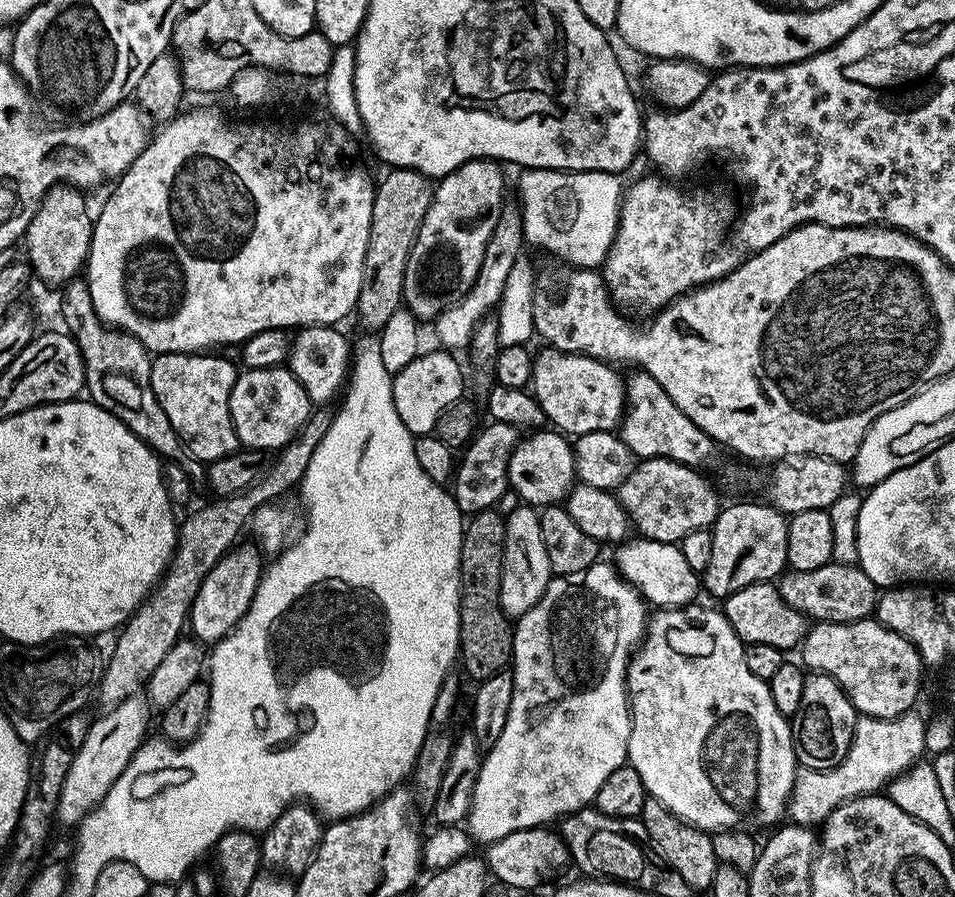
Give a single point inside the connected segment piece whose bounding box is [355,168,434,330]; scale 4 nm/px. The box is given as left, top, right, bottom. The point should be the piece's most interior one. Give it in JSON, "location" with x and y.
{"location":[403,195]}

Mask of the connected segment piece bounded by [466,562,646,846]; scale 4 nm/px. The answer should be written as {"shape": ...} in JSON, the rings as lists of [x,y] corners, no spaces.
{"shape":[[[604,563],[591,564],[586,570],[578,570],[578,574],[553,575],[538,603],[515,621],[510,665],[514,678],[514,702],[510,702],[510,718],[506,718],[506,730],[502,730],[502,738],[498,738],[498,742],[487,749],[484,764],[478,774],[478,782],[474,786],[472,805],[466,821],[471,839],[476,842],[481,840],[481,845],[492,844],[515,831],[551,825],[551,820],[559,821],[565,816],[571,816],[573,812],[589,807],[595,801],[602,782],[606,782],[606,777],[614,774],[614,770],[618,770],[618,766],[622,766],[628,759],[628,739],[632,729],[632,713],[628,711],[628,661],[632,659],[632,653],[639,645],[646,628],[643,623],[635,624],[634,621],[627,620],[616,608],[645,607],[646,601],[611,563]]]}

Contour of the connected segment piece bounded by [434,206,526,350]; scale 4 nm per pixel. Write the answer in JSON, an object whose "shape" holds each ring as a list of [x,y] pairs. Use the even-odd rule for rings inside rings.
{"shape":[[[505,206],[500,212],[498,222],[494,226],[494,234],[486,246],[486,254],[482,258],[482,266],[478,270],[478,278],[474,286],[457,304],[450,305],[445,312],[441,312],[434,321],[436,336],[440,339],[439,347],[444,350],[467,349],[472,343],[474,330],[480,321],[489,315],[488,312],[499,305],[502,290],[506,290],[506,278],[510,278],[510,270],[514,270],[516,261],[521,259],[520,252],[526,248],[524,239],[524,219],[520,217],[519,207]]]}

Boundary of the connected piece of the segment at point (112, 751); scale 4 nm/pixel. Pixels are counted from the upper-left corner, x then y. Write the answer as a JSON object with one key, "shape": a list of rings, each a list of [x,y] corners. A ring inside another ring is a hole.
{"shape":[[[135,694],[107,709],[101,720],[93,719],[89,723],[84,740],[79,741],[80,749],[77,747],[73,751],[70,768],[62,784],[55,815],[59,823],[79,825],[86,814],[104,803],[110,786],[118,782],[122,770],[126,770],[126,766],[149,735],[148,712],[150,713],[150,705],[147,699],[143,695]]]}

